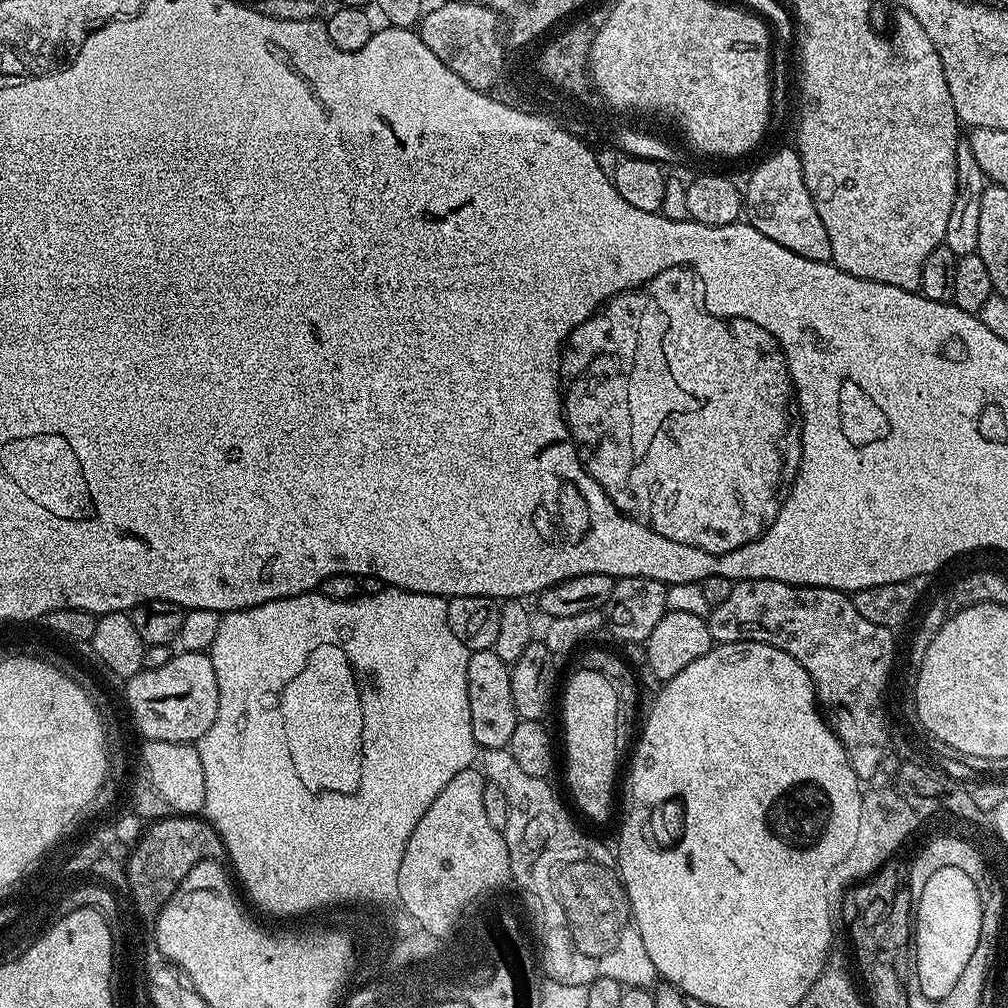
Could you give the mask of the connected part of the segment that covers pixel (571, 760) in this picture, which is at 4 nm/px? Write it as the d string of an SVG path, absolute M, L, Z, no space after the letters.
M580 668L579 670L576 670L576 673L574 673L573 676L565 682L565 684L563 681L562 699L558 704L558 712L559 708L560 716L564 719L564 756L562 752L562 764L564 760L564 780L568 783L568 792L572 795L573 802L580 807L580 812L582 815L589 816L592 820L608 820L612 816L612 795L616 792L616 759L620 756L620 748L616 745L616 727L620 724L620 711L622 711L620 695L616 692L616 688L609 682L609 680L602 678L602 674L594 674L594 670Z

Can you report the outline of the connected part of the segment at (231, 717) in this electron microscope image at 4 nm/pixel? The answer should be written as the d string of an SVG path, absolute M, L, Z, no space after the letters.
M384 586L373 596L361 594L354 600L335 600L326 598L319 592L303 592L290 598L282 598L274 602L259 604L253 608L244 608L240 612L226 612L221 615L218 626L218 638L214 638L210 655L214 662L214 678L218 678L218 714L214 714L214 726L202 734L202 738L196 744L198 758L202 758L202 778L206 778L206 802L204 803L203 815L209 824L220 835L220 841L224 844L227 859L232 859L248 896L264 912L272 916L300 916L310 914L316 909L316 903L328 900L341 900L348 896L357 896L361 900L384 900L384 886L392 880L392 860L402 860L402 854L406 854L406 842L410 842L410 834L414 834L414 826L422 819L422 814L430 810L430 802L446 790L446 782L454 778L454 774L462 774L462 770L473 767L478 760L478 749L474 742L474 730L470 726L470 698L466 690L466 666L468 665L469 651L462 642L458 642L454 630L450 630L450 622L446 618L448 600L434 594L422 594L411 592L405 588Z

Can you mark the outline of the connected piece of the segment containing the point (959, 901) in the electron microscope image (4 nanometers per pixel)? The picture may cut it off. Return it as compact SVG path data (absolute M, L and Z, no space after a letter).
M946 866L944 870L935 871L934 874L930 874L930 878L926 878L926 882L922 884L920 904L920 940L916 956L916 972L920 978L916 983L924 992L928 992L928 996L944 996L944 992L948 992L948 988L956 984L960 968L966 968L964 960L974 960L978 951L983 918L978 889L962 870Z

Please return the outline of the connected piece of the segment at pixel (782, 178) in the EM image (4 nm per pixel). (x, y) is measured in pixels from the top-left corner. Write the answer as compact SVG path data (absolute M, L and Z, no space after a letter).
M788 146L773 156L768 156L748 176L748 188L743 189L744 206L747 223L752 224L766 238L778 242L778 246L786 246L786 250L794 250L802 258L810 258L814 262L828 262L832 259L830 238L826 235L826 226L822 226L822 218L818 218L818 210L814 210L814 202L810 198L810 190L806 190L804 171L800 156L795 147Z

